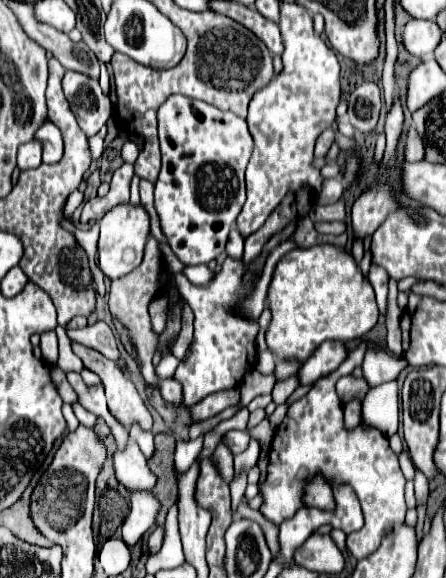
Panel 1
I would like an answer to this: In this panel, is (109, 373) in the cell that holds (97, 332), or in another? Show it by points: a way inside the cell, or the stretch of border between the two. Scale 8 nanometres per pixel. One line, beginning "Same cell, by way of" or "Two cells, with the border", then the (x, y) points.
Two cells, with the border (72, 341), (98, 350), (103, 356), (116, 362), (118, 365)

